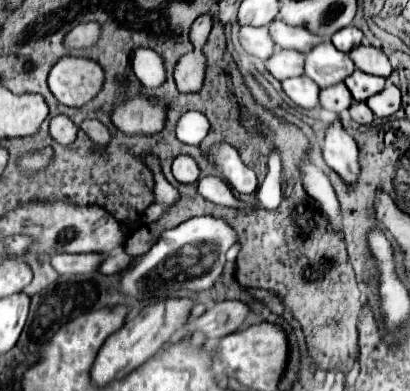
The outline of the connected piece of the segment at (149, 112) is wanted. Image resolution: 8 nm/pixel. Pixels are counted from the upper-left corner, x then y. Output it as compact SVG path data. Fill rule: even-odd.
M136 96L128 102L122 102L114 114L114 124L126 134L152 134L164 126L164 106L146 96Z

